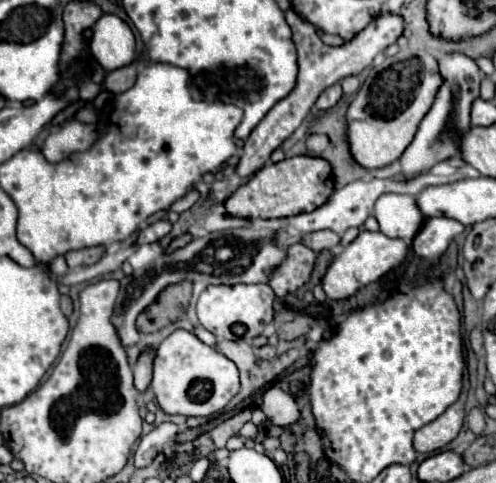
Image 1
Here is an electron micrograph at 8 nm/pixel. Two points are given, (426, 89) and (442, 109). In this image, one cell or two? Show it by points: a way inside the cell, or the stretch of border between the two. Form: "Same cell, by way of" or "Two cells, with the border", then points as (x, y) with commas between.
Two cells, with the border (406, 150), (414, 140), (422, 119), (424, 119), (427, 112), (434, 105), (438, 89), (442, 87), (443, 77), (442, 74), (439, 74), (437, 58)

